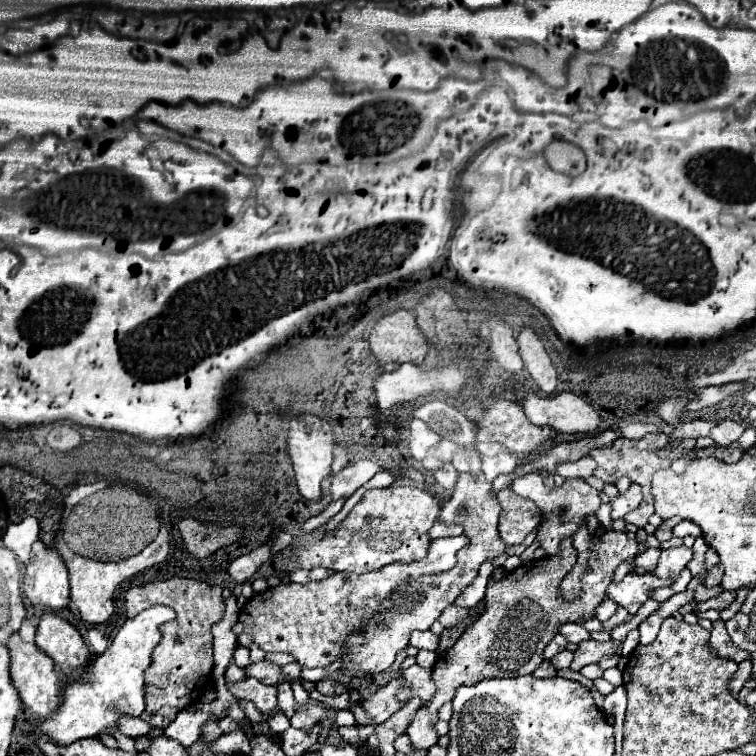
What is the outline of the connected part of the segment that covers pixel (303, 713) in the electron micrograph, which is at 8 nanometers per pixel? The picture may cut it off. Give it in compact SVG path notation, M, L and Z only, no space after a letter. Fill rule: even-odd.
M312 701L308 705L304 705L302 709L298 709L294 715L292 715L292 727L296 729L308 729L312 727L314 723L318 723L320 719L327 716L327 710L322 706L320 702Z

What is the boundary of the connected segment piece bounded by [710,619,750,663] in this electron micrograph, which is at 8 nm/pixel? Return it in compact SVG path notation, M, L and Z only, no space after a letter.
M720 619L714 621L712 637L710 637L710 645L712 645L712 649L714 649L720 657L732 659L732 661L736 661L736 663L750 659L750 653L748 653L748 651L736 647L736 645L732 643L732 639L730 639L726 627L724 627L724 621L720 621Z

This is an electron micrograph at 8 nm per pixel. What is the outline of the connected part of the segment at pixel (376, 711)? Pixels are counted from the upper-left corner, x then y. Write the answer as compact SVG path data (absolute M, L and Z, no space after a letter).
M392 679L388 685L380 687L370 699L362 703L362 709L372 719L372 725L384 723L388 717L392 717L404 703L396 699L398 689L402 687L402 679Z

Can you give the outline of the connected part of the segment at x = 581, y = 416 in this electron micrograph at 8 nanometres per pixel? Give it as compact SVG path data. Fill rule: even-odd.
M570 391L554 397L528 393L522 399L522 409L534 425L548 425L560 433L594 433L600 423L598 411Z

